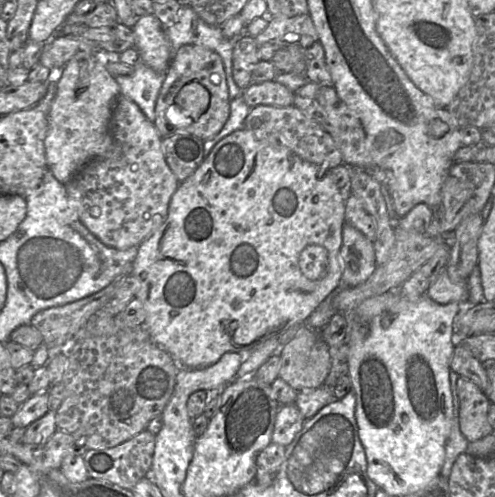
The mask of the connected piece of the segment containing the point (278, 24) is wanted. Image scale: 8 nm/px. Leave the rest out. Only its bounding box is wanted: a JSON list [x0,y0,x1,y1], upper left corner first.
[255,14,318,48]

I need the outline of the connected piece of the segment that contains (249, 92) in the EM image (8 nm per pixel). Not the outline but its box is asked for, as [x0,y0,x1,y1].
[242,80,294,108]

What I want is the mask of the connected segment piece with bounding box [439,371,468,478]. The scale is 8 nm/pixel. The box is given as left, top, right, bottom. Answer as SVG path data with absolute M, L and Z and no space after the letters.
M450 371L450 382L452 386L452 399L453 399L453 418L450 432L445 444L445 459L440 471L442 477L448 478L452 471L452 466L456 458L465 453L468 445L467 439L463 436L459 428L459 399L457 394L457 380L460 376Z

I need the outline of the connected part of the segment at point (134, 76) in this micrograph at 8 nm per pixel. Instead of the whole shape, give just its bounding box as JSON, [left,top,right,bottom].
[116,60,167,120]

